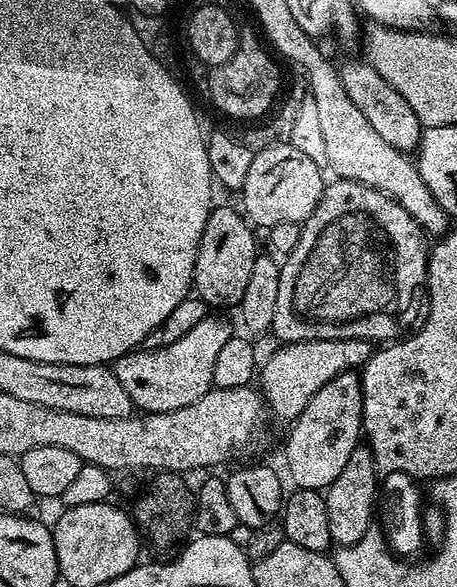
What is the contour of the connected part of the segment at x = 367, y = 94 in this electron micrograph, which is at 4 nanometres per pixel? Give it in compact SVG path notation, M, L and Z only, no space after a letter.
M367 60L348 61L344 66L339 66L338 72L342 87L346 87L346 95L350 95L354 107L366 115L366 120L370 122L370 127L374 127L374 131L378 131L378 136L399 153L411 154L419 146L422 124L406 99Z

